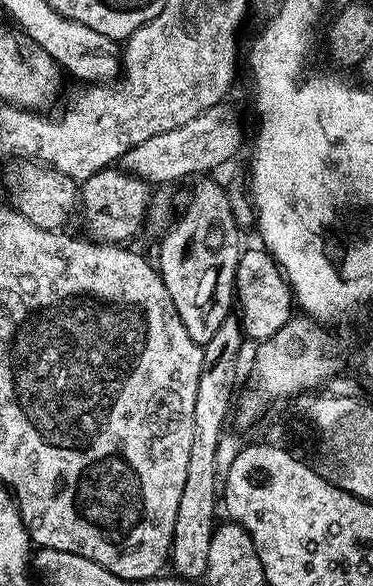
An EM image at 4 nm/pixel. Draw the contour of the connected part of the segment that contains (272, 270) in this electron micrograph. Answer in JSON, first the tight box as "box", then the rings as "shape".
{"box":[235,247,294,342],"shape":[[[263,247],[246,249],[239,255],[235,299],[243,335],[259,342],[275,335],[294,314],[293,287],[281,265]]]}

